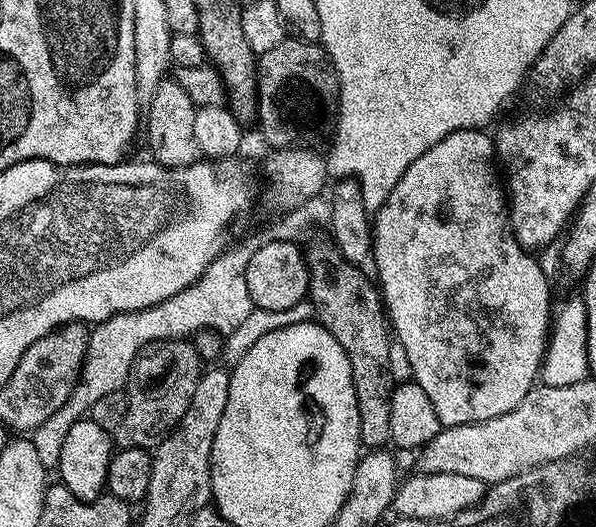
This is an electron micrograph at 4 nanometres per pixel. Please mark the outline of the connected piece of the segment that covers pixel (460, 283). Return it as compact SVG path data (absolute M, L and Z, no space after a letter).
M482 128L457 130L444 136L444 140L440 140L432 148L428 148L424 156L412 160L408 172L400 176L396 188L392 188L388 200L384 200L384 204L372 218L374 231L372 266L378 269L376 282L380 287L382 301L393 333L396 335L397 345L398 342L402 345L402 350L406 353L406 362L414 373L411 374L412 380L420 384L428 400L432 400L432 408L436 408L436 416L442 421L443 427L479 422L488 420L492 416L504 416L504 412L512 412L512 408L516 408L516 404L520 404L520 400L524 400L524 396L528 396L528 392L536 385L548 345L548 333L552 328L551 279L543 270L541 261L514 238L514 230L510 227L508 198L504 193L503 183L502 186L498 183L498 174L494 171L496 158L494 140L489 133L486 135L486 132Z

